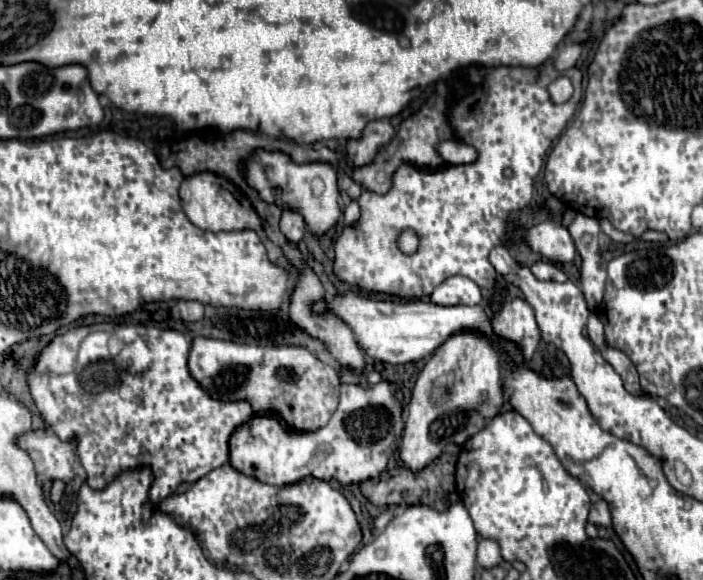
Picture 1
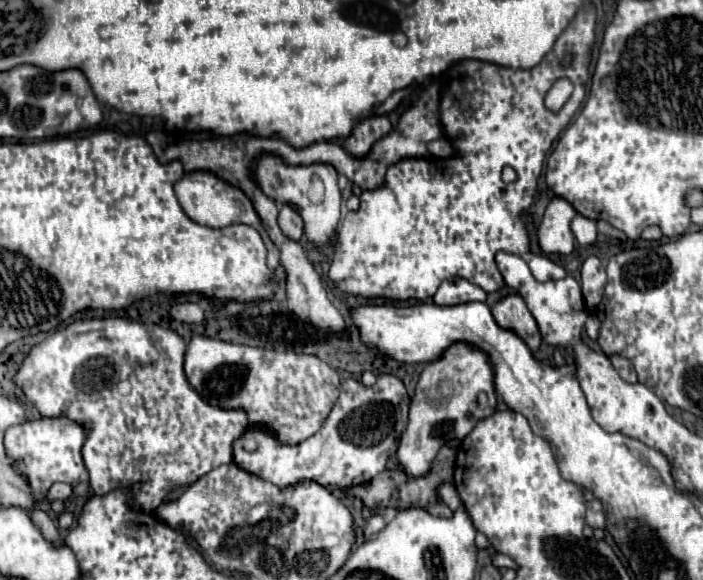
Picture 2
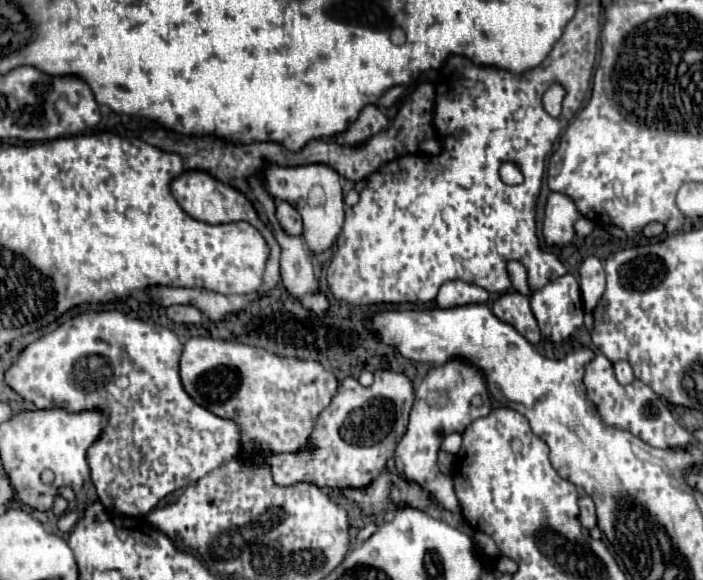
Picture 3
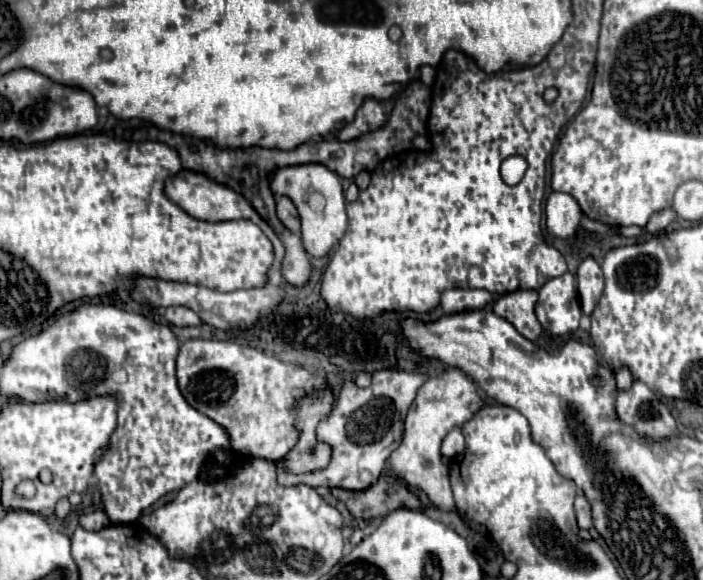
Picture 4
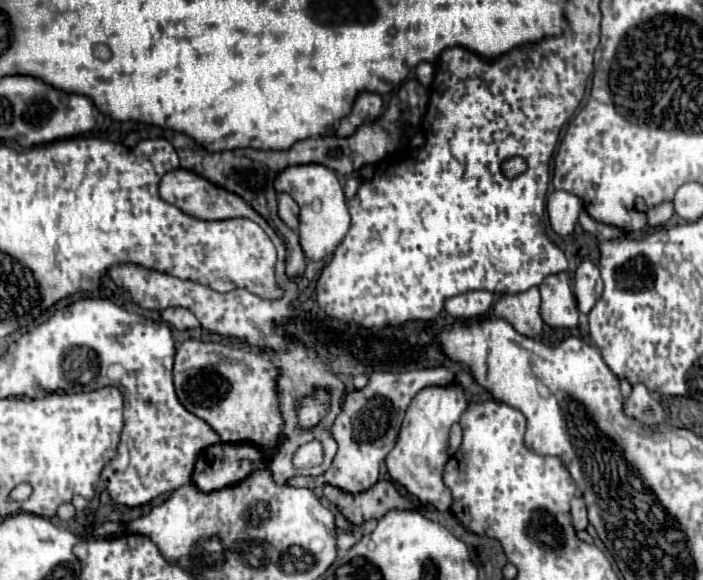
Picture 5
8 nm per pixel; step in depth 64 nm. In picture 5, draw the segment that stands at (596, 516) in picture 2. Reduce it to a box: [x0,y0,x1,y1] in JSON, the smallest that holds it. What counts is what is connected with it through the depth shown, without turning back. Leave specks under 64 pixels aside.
[572,498,588,530]

